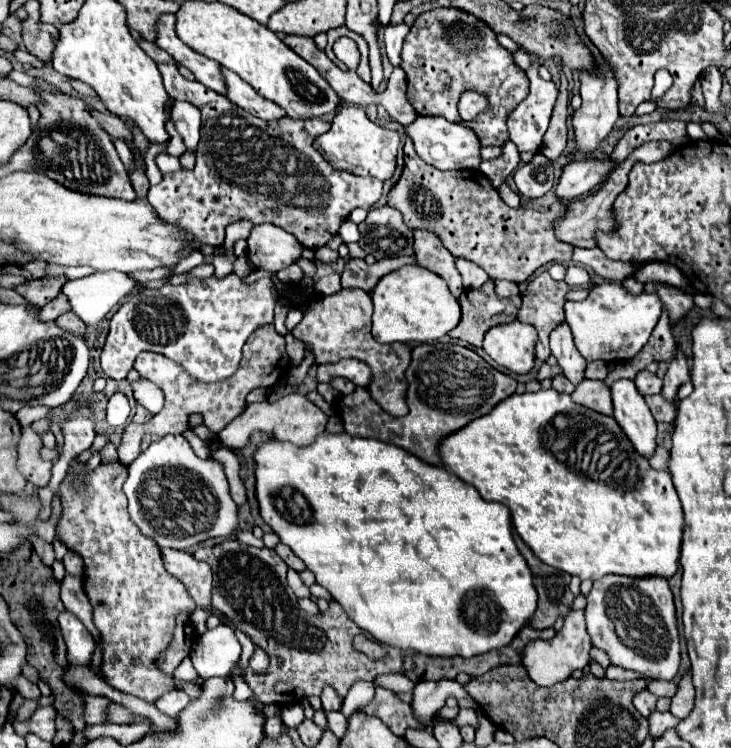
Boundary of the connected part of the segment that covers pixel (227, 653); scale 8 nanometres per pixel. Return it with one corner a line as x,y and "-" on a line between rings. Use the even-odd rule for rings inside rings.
224,624
202,634
190,652
190,660
200,678
228,676
238,658
240,642
236,640
234,630

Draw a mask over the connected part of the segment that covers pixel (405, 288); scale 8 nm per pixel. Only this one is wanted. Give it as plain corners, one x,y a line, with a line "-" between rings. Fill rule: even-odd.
402,266
386,274
374,288
372,302
372,336
382,344
436,342
460,322
460,304
450,294
446,282
422,266

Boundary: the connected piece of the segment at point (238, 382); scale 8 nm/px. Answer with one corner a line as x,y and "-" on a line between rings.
268,324
266,328
260,328
258,332
254,332
250,340
244,344
244,356
234,376
230,376
230,380
212,382
212,384
196,382
192,376
188,376
188,372
182,366
174,364
172,360
166,360
164,356
152,354
152,352
148,354
142,352
134,362
134,370
138,370
142,378
148,378
150,382
160,386
166,396
166,402
174,402
174,404
164,406
164,410
152,416
152,420
146,424
136,422
126,424
122,442
118,446
118,460
122,464
134,462
134,458
142,452
140,444
146,434
156,434
156,436
180,434
186,428
186,420
190,414
200,414
204,418
204,426
212,430
214,434
218,434
226,424
230,424
236,416
240,416
246,410
248,392
252,392
254,388
272,388
278,380
282,380
290,372
290,360
284,348
284,338
276,334
272,324

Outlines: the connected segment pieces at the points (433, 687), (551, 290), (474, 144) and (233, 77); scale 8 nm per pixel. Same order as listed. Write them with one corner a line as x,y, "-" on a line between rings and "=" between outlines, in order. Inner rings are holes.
422,680
414,688
412,708
420,720
426,720
426,730
432,732
432,718
436,710
444,706
444,700
452,694
460,694
464,698
464,688
456,680
=
542,272
534,276
522,292
522,308
518,312
518,320
536,328
538,360
548,358
548,334
552,328
564,322
564,296
568,290
570,288
564,282
556,282
548,272
=
418,116
408,128
404,128
406,134
412,138
418,156
438,168
438,170
466,170
466,168
478,168
480,166
480,144
476,134
466,128
464,124
448,122
440,116
=
224,68
222,74
224,74
224,80
226,80
226,84
228,84
228,98
230,98
236,106
240,106
242,110
246,110
246,112
250,112
252,116
262,118
262,120
280,120
282,116
286,116
286,112
284,112
278,104
262,98
262,96
260,96
258,92
254,92
254,88
250,88
250,84
246,84
238,74
234,74
234,72
226,70
226,68

